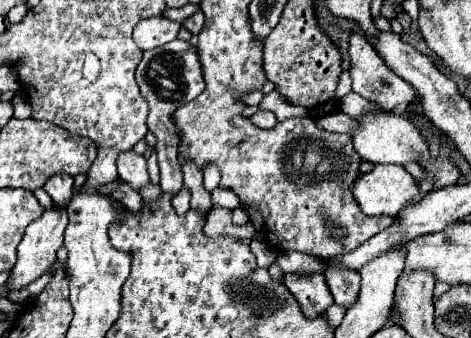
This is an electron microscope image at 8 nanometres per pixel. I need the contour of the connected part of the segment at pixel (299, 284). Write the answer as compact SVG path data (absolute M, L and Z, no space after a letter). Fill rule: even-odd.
M285 273L283 283L299 301L305 317L319 317L329 305L333 305L325 277L319 273L313 273L313 277L293 277L293 273Z

